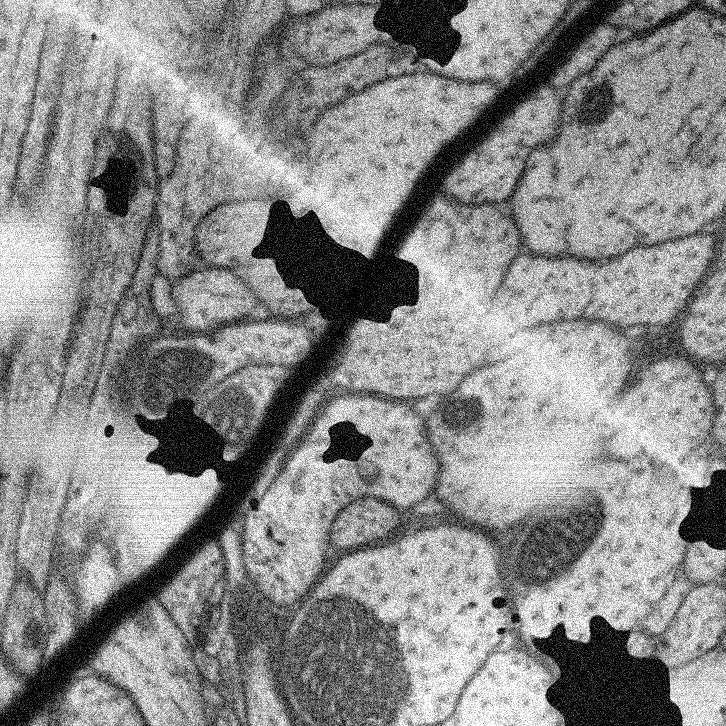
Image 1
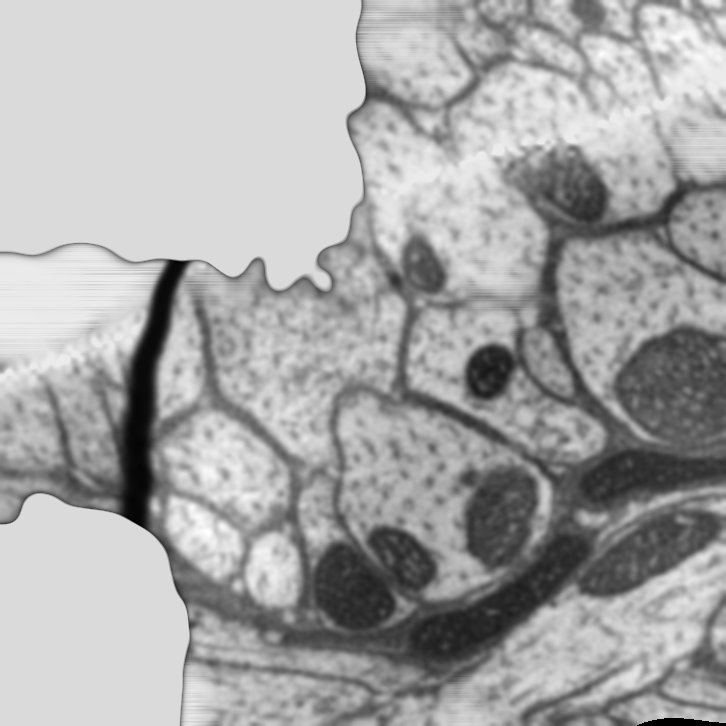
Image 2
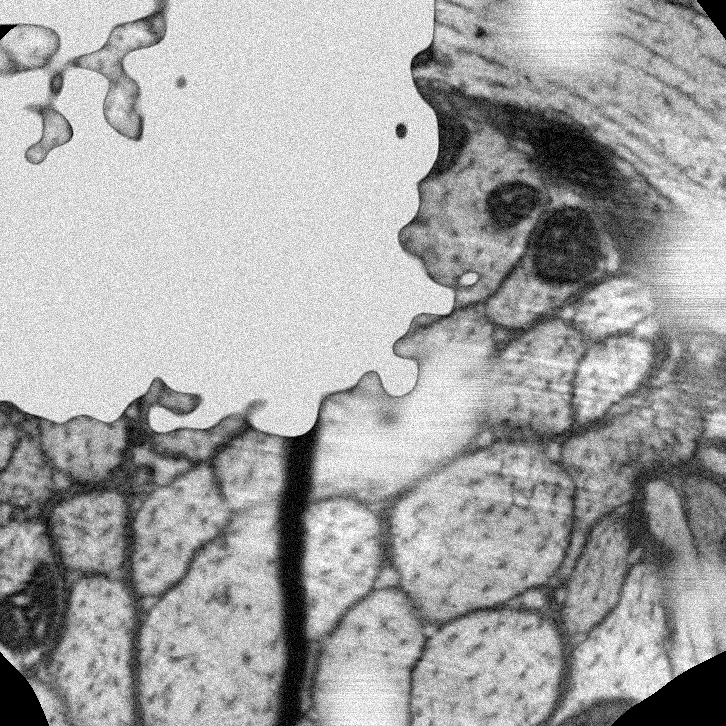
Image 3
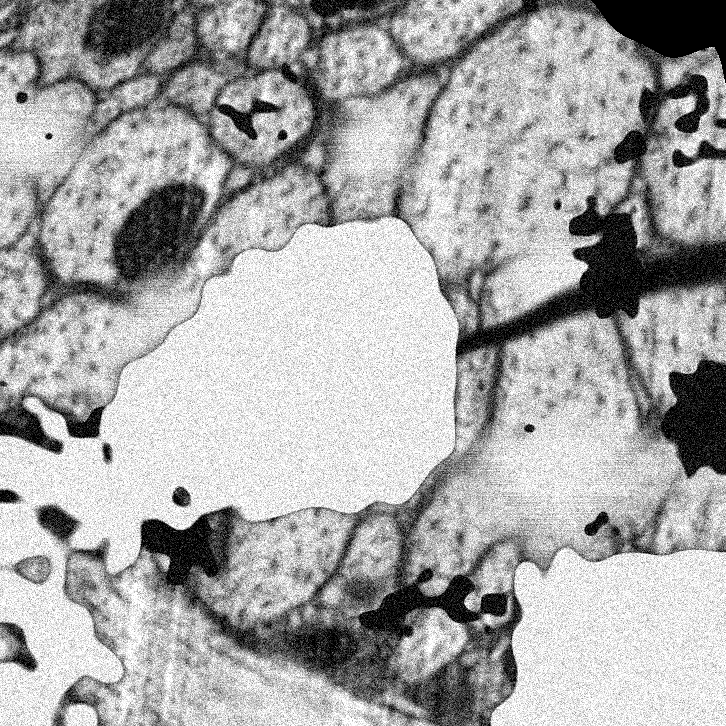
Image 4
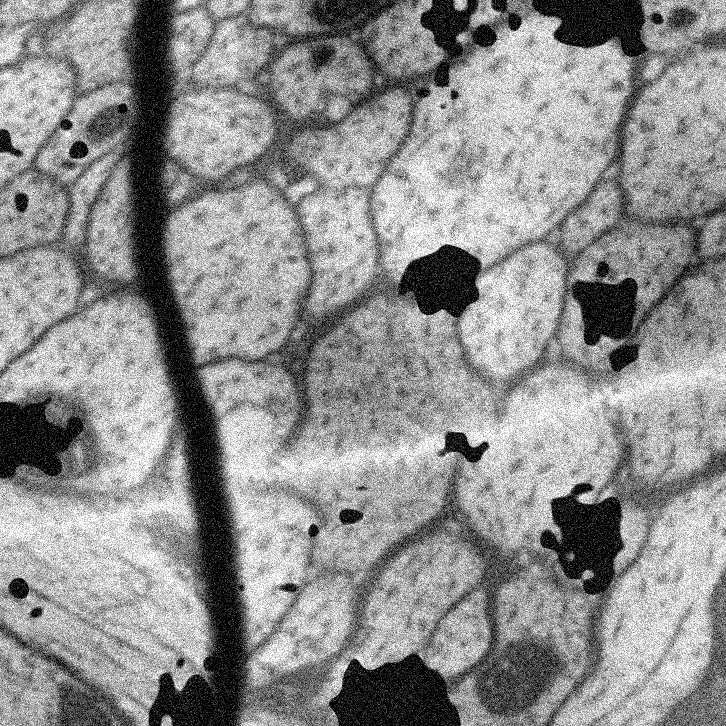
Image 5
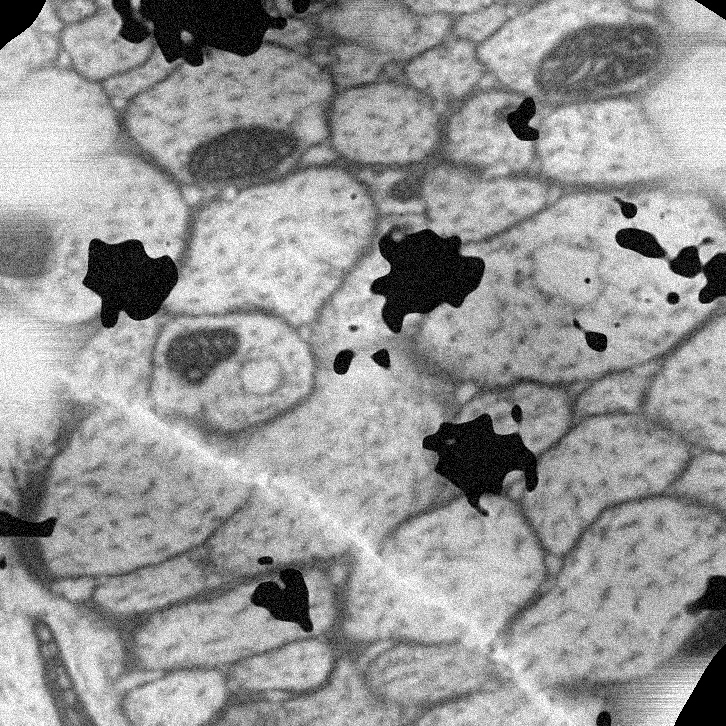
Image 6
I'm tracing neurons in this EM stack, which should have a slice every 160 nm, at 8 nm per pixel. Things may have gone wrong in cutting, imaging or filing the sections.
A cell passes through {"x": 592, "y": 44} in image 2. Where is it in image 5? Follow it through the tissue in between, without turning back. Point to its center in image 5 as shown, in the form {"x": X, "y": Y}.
{"x": 102, "y": 119}

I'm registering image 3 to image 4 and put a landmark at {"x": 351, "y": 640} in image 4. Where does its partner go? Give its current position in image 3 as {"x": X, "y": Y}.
{"x": 614, "y": 207}

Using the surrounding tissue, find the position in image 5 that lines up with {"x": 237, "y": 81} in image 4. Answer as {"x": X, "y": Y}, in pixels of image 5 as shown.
{"x": 195, "y": 75}

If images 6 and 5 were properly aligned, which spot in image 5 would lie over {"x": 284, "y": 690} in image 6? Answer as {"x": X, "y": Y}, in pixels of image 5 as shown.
{"x": 461, "y": 682}

